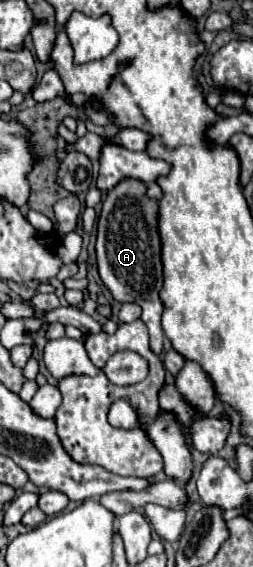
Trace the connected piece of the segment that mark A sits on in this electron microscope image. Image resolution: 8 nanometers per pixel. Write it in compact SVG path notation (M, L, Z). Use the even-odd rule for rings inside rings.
M134 179L120 181L102 201L100 221L98 221L98 241L96 241L96 255L98 255L98 271L104 285L110 289L112 297L122 303L138 303L142 307L142 321L150 331L150 349L160 355L164 331L160 325L162 319L162 301L158 291L162 287L162 261L160 261L160 237L158 237L158 201L146 197L144 183Z

